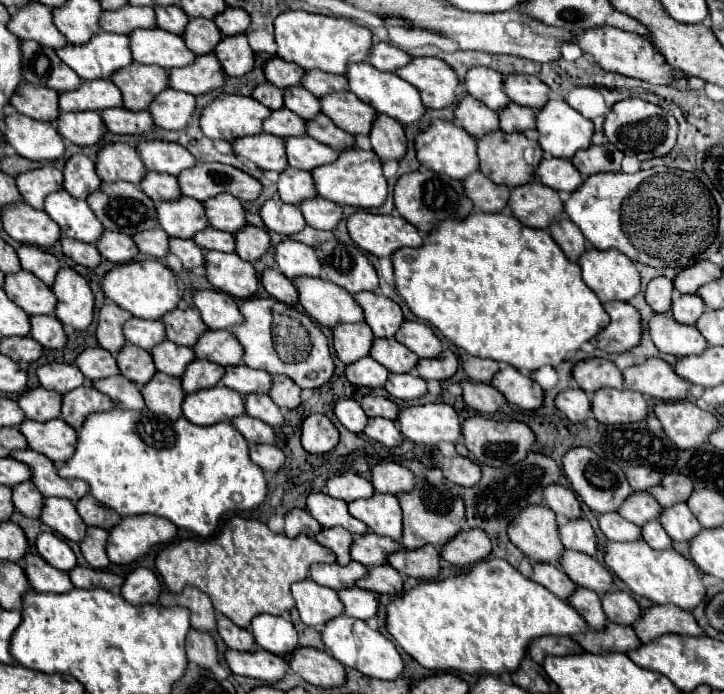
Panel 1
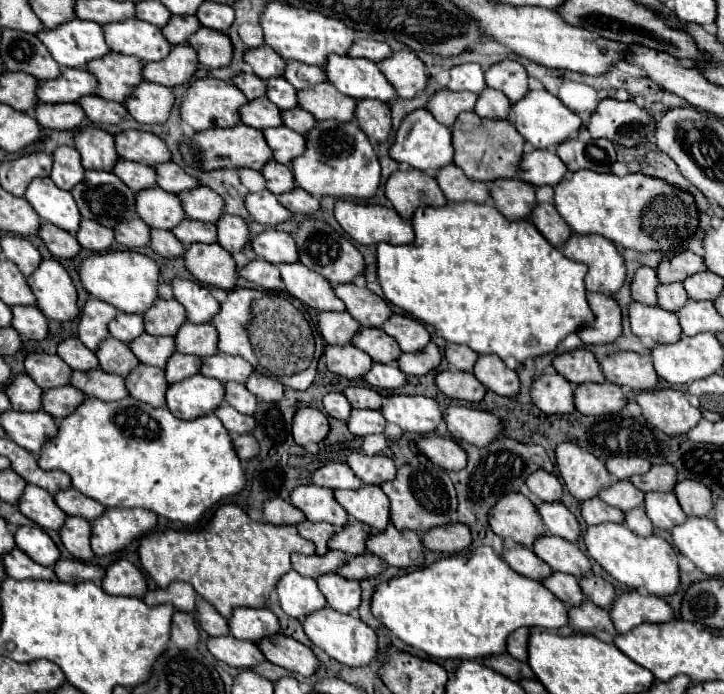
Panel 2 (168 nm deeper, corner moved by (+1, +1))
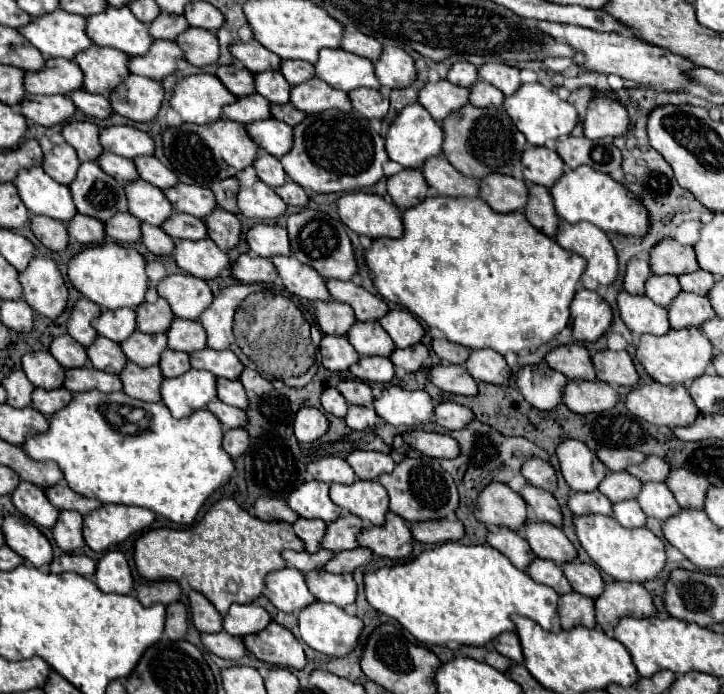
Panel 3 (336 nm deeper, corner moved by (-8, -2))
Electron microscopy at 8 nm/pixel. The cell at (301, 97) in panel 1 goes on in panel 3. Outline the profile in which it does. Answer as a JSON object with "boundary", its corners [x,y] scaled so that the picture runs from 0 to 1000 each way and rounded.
{"boundary":[[[358,104],[352,110],[352,133],[380,150],[399,147],[402,124],[388,104]]]}

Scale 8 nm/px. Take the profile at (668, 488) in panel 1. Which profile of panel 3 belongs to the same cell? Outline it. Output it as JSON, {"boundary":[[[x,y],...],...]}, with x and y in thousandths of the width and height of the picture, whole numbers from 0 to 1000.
{"boundary":[[[891,657],[885,669],[877,669],[874,674],[866,674],[869,683],[880,686],[885,695],[916,695],[924,683],[924,669],[916,660],[907,657]]]}

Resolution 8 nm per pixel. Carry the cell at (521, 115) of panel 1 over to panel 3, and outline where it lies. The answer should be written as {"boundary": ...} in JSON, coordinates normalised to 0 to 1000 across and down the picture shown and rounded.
{"boundary":[[[659,115],[659,121],[653,121],[653,127],[648,127],[648,147],[653,153],[692,153],[698,138],[678,121],[667,118],[667,115]]]}

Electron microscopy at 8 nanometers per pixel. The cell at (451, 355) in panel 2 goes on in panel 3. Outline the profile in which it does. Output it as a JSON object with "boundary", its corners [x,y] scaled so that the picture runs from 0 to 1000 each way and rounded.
{"boundary":[[[598,487],[595,490],[595,504],[620,524],[642,524],[642,519],[648,516],[648,504],[637,496],[626,496],[615,487]]]}

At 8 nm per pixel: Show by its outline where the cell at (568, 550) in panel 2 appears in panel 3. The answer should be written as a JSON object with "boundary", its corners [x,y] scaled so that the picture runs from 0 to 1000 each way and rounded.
{"boundary":[[[728,749],[722,758],[722,772],[731,781],[733,793],[739,795],[739,801],[744,804],[764,807],[767,813],[778,813],[797,804],[791,784],[783,778],[778,764],[764,755]]]}

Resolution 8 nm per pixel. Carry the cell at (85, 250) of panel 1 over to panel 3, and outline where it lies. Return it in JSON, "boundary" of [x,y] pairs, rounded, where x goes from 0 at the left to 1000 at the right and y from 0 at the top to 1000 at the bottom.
{"boundary":[[[43,308],[40,323],[43,323],[46,337],[54,343],[54,349],[59,354],[65,354],[68,360],[79,360],[81,363],[81,360],[90,360],[93,357],[95,337],[93,337],[93,329],[90,329],[87,320],[73,317],[73,314],[65,314],[65,311]]]}

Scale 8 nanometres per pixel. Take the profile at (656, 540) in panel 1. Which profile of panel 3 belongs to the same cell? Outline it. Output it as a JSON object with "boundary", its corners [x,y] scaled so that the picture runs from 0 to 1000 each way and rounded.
{"boundary":[[[863,720],[863,723],[847,726],[847,744],[855,755],[860,755],[866,761],[891,758],[891,746],[894,746],[877,720]]]}

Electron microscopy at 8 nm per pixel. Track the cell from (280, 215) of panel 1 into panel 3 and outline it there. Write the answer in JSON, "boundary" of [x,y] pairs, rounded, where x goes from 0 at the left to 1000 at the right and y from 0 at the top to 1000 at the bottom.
{"boundary":[[[352,262],[349,268],[330,268],[327,277],[330,305],[341,314],[377,320],[394,305],[394,291],[380,280],[380,274],[363,262]]]}

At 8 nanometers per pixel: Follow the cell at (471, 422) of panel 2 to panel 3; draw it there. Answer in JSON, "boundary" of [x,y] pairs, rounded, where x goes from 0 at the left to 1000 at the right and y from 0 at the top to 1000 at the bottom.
{"boundary":[[[606,579],[601,585],[601,608],[617,620],[637,620],[653,605],[653,594],[631,579]]]}

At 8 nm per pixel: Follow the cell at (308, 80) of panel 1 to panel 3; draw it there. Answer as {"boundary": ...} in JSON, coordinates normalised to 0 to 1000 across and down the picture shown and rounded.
{"boundary":[[[391,86],[388,107],[394,110],[394,115],[402,124],[416,121],[416,118],[421,118],[421,115],[427,115],[427,112],[435,110],[432,95],[427,89],[419,89],[419,86]]]}

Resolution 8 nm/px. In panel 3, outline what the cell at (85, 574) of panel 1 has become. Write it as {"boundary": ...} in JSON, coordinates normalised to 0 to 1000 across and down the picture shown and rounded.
{"boundary":[[[84,798],[84,801],[79,801],[79,804],[70,807],[68,821],[70,821],[73,827],[106,824],[106,827],[112,827],[112,830],[128,833],[131,810],[128,810],[123,801],[117,801],[117,798]]]}

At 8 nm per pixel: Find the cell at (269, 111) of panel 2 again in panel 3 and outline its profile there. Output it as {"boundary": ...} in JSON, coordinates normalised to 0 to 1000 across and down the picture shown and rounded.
{"boundary":[[[355,135],[333,138],[322,150],[314,150],[308,156],[308,167],[333,179],[344,179],[352,173],[366,173],[372,170],[372,147]]]}

